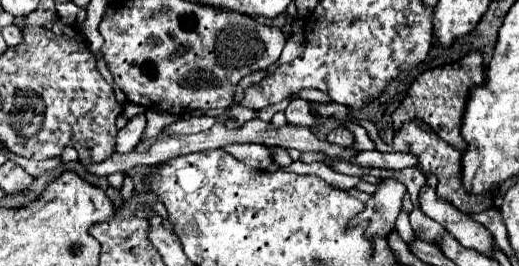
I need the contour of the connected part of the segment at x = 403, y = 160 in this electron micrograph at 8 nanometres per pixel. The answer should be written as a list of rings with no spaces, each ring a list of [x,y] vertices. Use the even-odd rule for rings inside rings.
[[[359,151],[349,159],[351,165],[379,167],[379,169],[405,169],[417,165],[417,157],[411,153],[381,153],[381,151]]]

